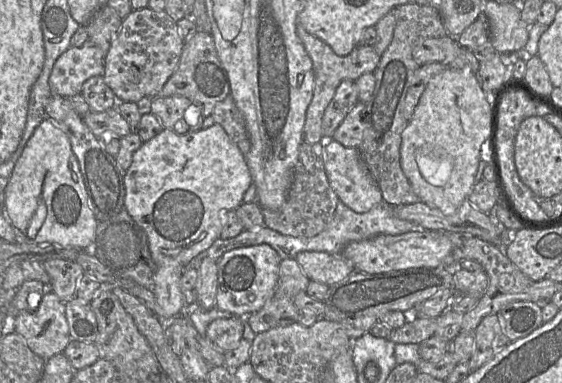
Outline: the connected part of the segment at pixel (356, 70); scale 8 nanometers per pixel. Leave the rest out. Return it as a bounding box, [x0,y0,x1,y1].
[297,24,380,144]

